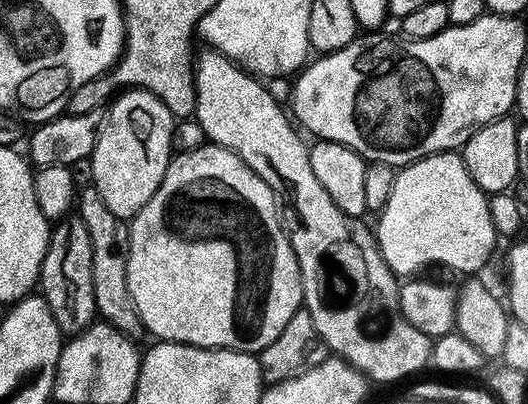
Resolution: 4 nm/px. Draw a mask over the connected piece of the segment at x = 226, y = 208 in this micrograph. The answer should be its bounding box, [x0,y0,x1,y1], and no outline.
[128,145,303,355]

